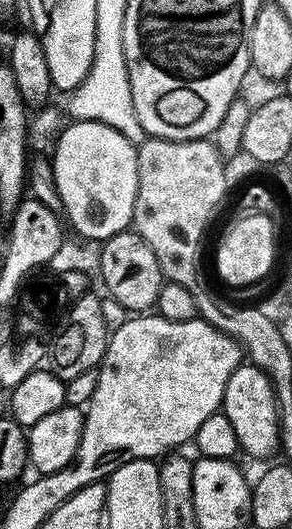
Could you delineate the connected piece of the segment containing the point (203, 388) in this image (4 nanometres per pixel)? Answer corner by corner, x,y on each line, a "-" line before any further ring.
142,313
128,317
123,326
111,332
107,340
105,355
102,357
102,363
96,371
98,374
96,390
90,396
90,400
87,401
84,409
82,438
80,439
80,447
76,447
76,451
80,451
80,455
92,455
92,457
96,453
96,459
102,461
100,465
104,465
104,471
109,471
111,474
126,461
158,459
182,447
178,445
184,444
185,441
186,444
193,442
196,431
200,431
200,424
221,408
224,388
227,387
228,379
232,372
243,364
243,361
244,350
237,340
212,326
201,317
184,321
164,319
157,313

